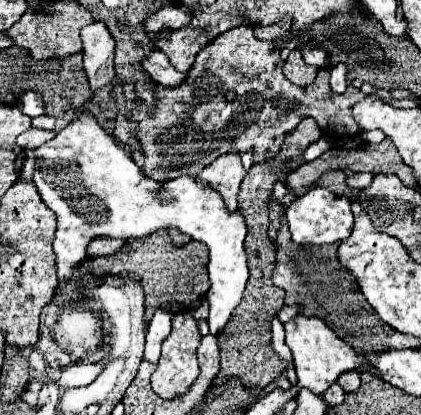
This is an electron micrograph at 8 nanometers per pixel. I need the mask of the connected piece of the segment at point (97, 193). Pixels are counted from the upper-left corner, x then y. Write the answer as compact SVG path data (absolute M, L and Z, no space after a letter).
M82 113L54 139L36 149L34 185L48 209L58 215L54 253L58 257L58 279L72 277L72 269L86 259L86 245L94 237L146 237L158 229L174 227L180 233L202 241L210 249L210 333L218 335L240 303L249 277L244 237L244 215L230 213L222 197L184 175L166 183L146 177L116 139L98 125L94 117Z

